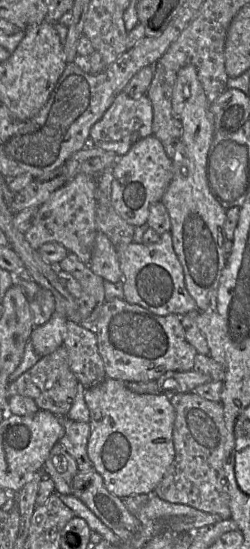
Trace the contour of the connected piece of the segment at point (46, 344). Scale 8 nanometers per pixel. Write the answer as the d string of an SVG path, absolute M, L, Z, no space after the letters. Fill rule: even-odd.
M54 312L45 324L34 327L30 342L40 358L51 354L62 346L67 321L67 318Z

